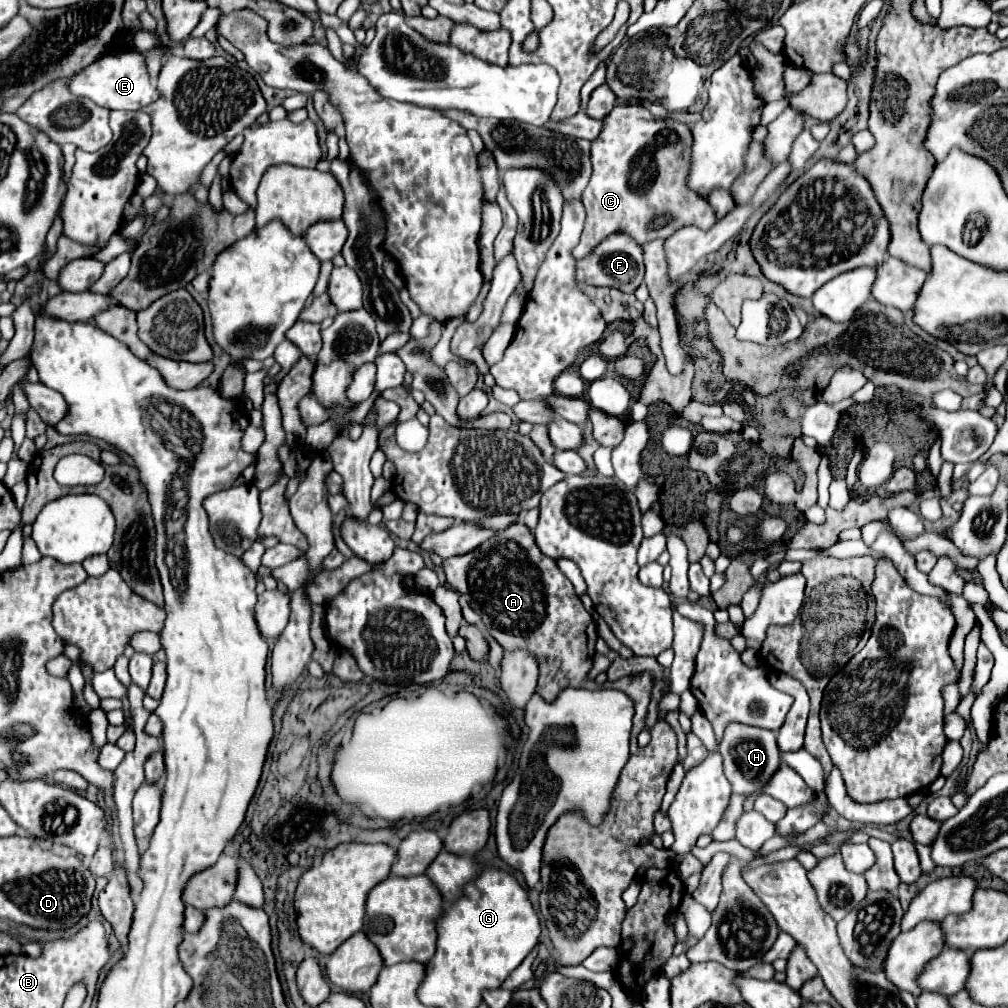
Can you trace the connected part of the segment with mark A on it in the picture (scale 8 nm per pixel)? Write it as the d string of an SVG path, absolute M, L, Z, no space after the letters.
M513 522L509 528L499 530L493 538L485 540L477 550L471 550L463 556L451 556L443 560L443 570L447 574L447 582L459 594L463 594L469 606L481 616L485 630L493 636L503 650L517 650L527 648L535 652L539 660L539 684L537 694L545 702L553 702L557 694L565 688L589 688L595 690L597 684L587 680L587 672L591 668L591 658L595 654L597 642L597 628L591 614L583 608L579 596L575 594L573 584L561 574L555 560L541 554L533 532L521 522Z

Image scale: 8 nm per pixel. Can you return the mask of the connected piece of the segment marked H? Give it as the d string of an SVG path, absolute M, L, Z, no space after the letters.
M731 722L729 728L725 728L723 740L721 740L721 756L723 756L725 776L735 794L751 794L759 790L761 786L765 786L765 782L781 764L781 754L775 742L775 732L745 726L739 722Z

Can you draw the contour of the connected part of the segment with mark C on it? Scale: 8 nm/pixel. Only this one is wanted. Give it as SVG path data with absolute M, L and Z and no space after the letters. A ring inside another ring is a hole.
M617 102L617 104L615 104L615 108L613 108L613 110L611 110L611 112L609 112L609 114L607 114L607 116L605 116L605 126L603 126L603 130L601 130L601 134L599 134L599 136L597 136L597 140L593 140L593 144L591 144L591 162L593 162L593 176L591 176L591 180L589 180L589 186L587 186L587 190L585 190L585 192L583 192L583 206L585 206L585 210L587 210L587 220L585 220L585 230L583 230L583 234L581 234L581 242L579 242L579 244L577 244L577 248L575 248L575 250L573 250L573 256L575 256L575 258L577 258L577 260L581 260L581 258L585 258L585 256L589 256L589 252L593 252L593 246L597 246L597 244L601 244L601 242L603 242L603 240L605 240L605 236L609 236L609 234L615 234L615 232L625 232L625 234L629 234L629 236L631 236L631 238L633 238L633 240L635 240L635 242L637 242L637 244L641 244L641 246L643 246L643 244L645 244L645 242L651 242L651 240L657 240L657 238L663 238L663 240L665 240L665 238L669 238L669 234L675 234L675 232L677 232L677 230L681 230L681 226L697 226L697 228L701 228L701 230L709 230L709 228L711 228L711 226L713 226L713 222L715 222L715 214L713 214L713 208L711 208L711 206L709 206L709 204L707 204L707 202L705 202L705 200L701 200L701 198L699 198L699 196L697 196L697 194L695 194L695 192L693 192L693 190L689 190L689 186L687 186L687 178L689 178L689 166L691 166L691 144L693 144L693 136L691 136L691 130L689 130L689 126L685 126L685 124L679 124L679 122L675 122L675 120L667 120L667 118L653 118L653 116L651 116L651 112L649 112L649 110L645 110L645 108L643 108L643 106L637 106L637 104L623 104L623 102ZM653 220L657 220L657 222L659 222L659 224L667 224L667 222L669 222L669 224L667 224L667 226L661 226L661 228L659 228L659 224L655 224L655 228L651 228L651 222L653 222Z

